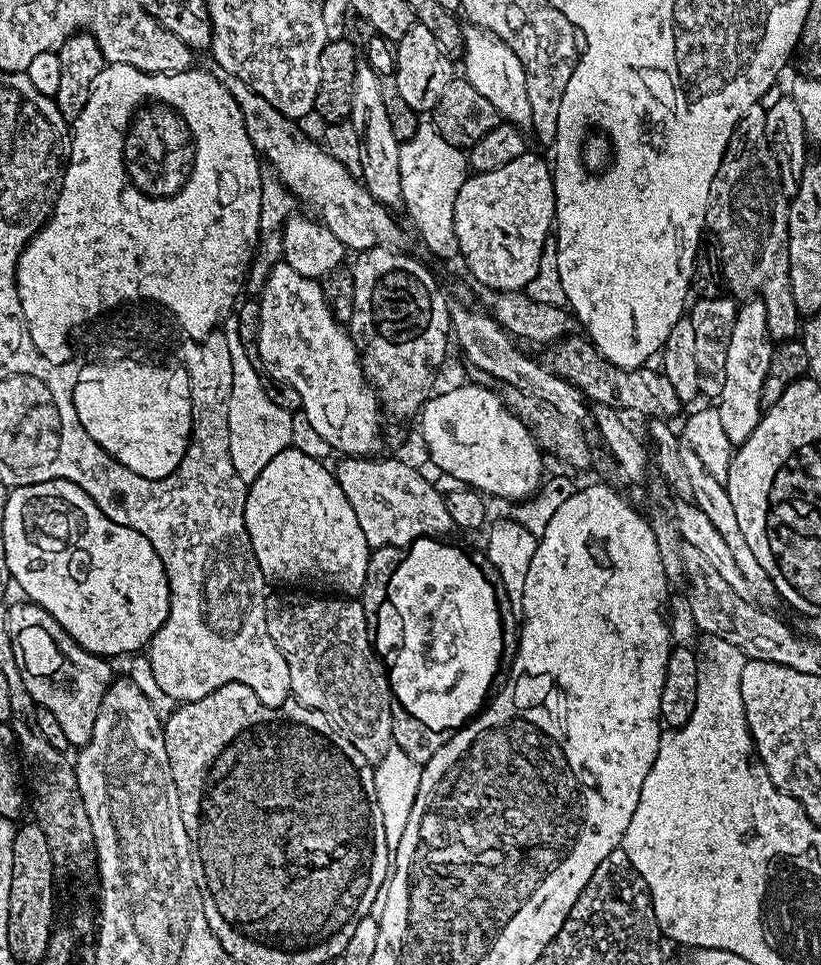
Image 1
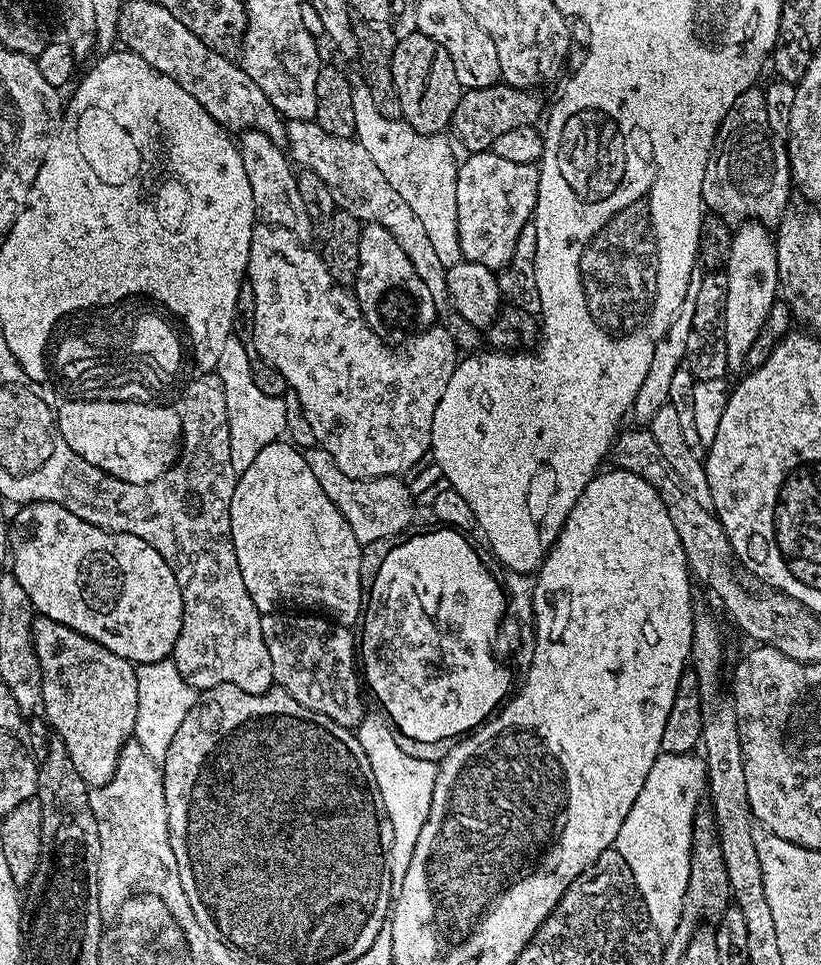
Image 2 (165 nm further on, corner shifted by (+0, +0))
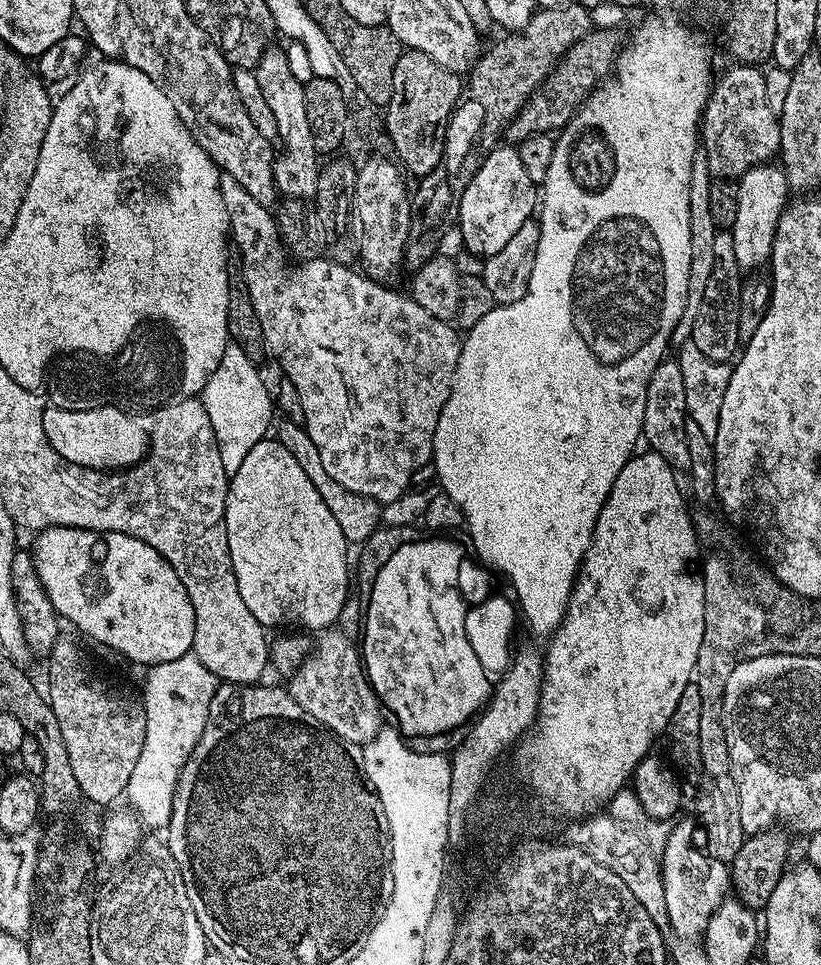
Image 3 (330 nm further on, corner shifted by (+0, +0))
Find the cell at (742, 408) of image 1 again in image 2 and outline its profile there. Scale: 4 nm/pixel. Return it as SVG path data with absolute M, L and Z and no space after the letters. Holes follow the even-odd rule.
M757 220L747 221L732 232L732 245L726 261L728 289L726 290L726 358L729 369L744 368L750 346L758 338L758 330L766 326L766 318L773 304L777 303L780 283L778 282L778 262L776 261L776 242L769 225L760 224Z

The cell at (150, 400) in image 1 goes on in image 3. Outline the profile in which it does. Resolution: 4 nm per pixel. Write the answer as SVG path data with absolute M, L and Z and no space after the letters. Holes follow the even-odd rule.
M45 407L44 433L49 446L62 454L66 462L74 462L83 468L133 468L150 452L150 437L140 432L132 420L124 420L120 412L56 412L56 408Z

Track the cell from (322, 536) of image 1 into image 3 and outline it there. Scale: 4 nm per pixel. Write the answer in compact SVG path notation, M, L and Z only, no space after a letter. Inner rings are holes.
M266 438L262 442L258 442L258 446L254 446L254 450L250 450L250 454L246 454L242 466L238 466L238 470L231 473L228 482L226 510L224 511L224 525L228 535L232 569L238 582L238 594L242 594L242 602L246 602L250 614L254 614L254 618L258 618L258 622L263 624L265 629L273 630L272 628L280 628L283 624L301 624L304 628L328 630L339 621L343 607L350 599L350 593L348 593L348 584L350 588L350 564L348 568L350 545L346 534L342 534L342 526L338 526L334 514L330 514L326 502L322 502L322 494L318 494L318 490L314 490L314 482L310 482L306 470L302 470L302 466L298 463L298 458L294 458L294 454L290 454L290 450L286 450L286 446L282 446L279 439Z

